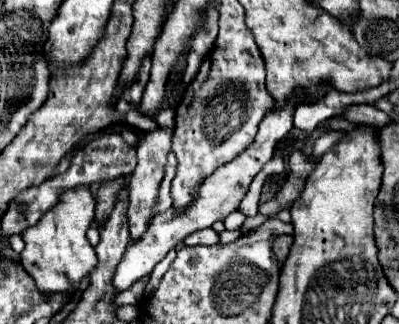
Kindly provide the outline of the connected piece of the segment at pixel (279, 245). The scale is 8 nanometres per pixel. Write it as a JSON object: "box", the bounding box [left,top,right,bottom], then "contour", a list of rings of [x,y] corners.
{"box":[273,235,293,263],"contour":[[[281,235],[281,237],[277,237],[273,241],[273,251],[275,251],[275,257],[277,257],[279,263],[283,263],[287,259],[291,245],[293,245],[293,237],[291,235]]]}

